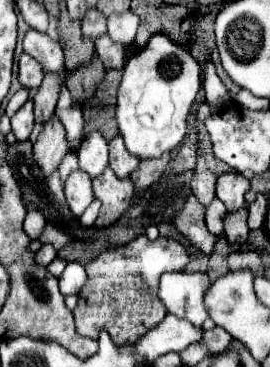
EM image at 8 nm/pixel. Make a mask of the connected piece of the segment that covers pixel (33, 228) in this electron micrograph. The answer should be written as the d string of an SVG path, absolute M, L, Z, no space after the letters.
M29 205L29 211L27 211L27 217L25 217L25 231L35 239L41 237L45 229L45 217L41 215L41 211L37 211L33 205Z

